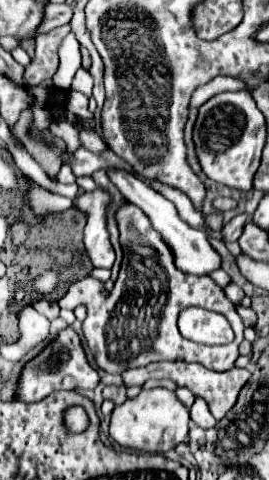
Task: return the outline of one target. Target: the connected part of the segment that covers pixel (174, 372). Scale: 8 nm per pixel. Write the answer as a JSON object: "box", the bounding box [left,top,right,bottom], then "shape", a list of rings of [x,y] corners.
{"box":[123,361,251,421],"shape":[[[159,361],[159,363],[151,363],[147,367],[137,367],[137,369],[129,369],[123,373],[123,381],[125,385],[143,385],[147,379],[171,379],[181,387],[187,387],[193,395],[199,395],[207,401],[213,417],[219,421],[221,417],[225,417],[225,413],[233,407],[233,403],[237,401],[237,395],[241,391],[241,387],[249,381],[251,371],[249,369],[239,369],[233,367],[229,371],[211,371],[205,369],[199,363],[185,363],[185,361]]]}

